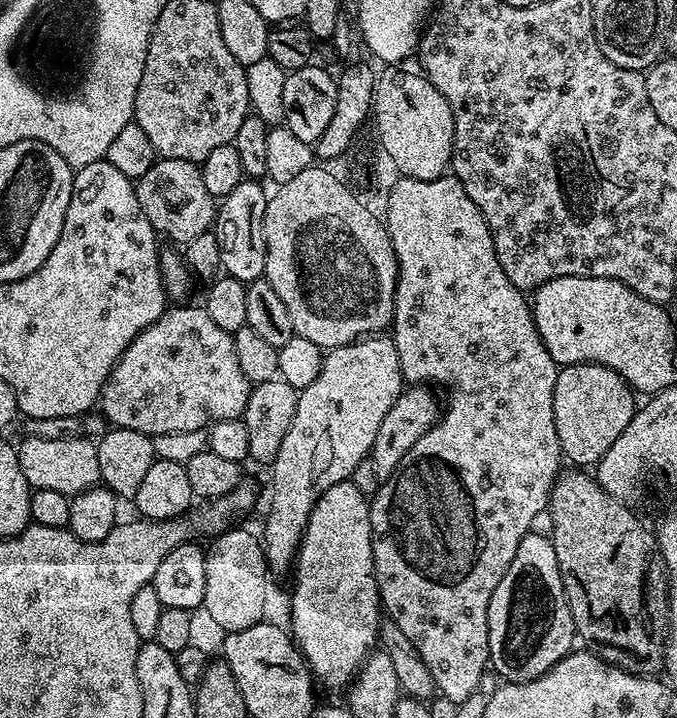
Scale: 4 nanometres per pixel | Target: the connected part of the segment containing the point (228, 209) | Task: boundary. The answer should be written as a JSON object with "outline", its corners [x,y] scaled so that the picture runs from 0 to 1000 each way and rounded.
{"outline":[[[372,248],[355,252],[340,270],[323,280],[319,292],[316,322],[325,344],[325,370],[335,383],[362,393],[386,389],[393,370],[393,326],[390,305],[397,269],[390,267],[388,255]]]}

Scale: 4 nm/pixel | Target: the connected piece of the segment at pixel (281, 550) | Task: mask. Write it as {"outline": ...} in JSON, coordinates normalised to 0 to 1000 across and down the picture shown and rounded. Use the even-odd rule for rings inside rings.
{"outline":[[[551,465],[535,474],[524,474],[521,479],[489,486],[479,497],[476,515],[470,515],[470,526],[464,526],[458,538],[442,542],[434,588],[428,588],[428,599],[422,599],[417,623],[411,625],[411,632],[399,648],[402,703],[397,705],[396,720],[390,724],[387,756],[390,776],[403,798],[424,798],[433,790],[437,767],[443,765],[443,752],[449,747],[449,735],[455,731],[470,694],[476,694],[476,688],[482,688],[487,677],[507,669],[518,669],[524,652],[536,641],[545,639],[552,610],[558,610],[558,593],[564,593],[564,582],[570,582],[576,565],[582,565],[600,539],[597,524],[591,519],[591,507],[594,508],[594,492],[585,486],[578,467]]]}

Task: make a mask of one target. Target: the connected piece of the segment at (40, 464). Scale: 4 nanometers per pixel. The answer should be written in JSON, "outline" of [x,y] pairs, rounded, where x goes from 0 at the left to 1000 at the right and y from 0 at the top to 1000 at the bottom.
{"outline":[[[117,606],[102,607],[97,613],[35,607],[31,614],[27,618],[27,643],[32,649],[32,660],[38,660],[43,681],[86,682],[86,688],[105,694],[149,673],[145,627],[134,611]]]}

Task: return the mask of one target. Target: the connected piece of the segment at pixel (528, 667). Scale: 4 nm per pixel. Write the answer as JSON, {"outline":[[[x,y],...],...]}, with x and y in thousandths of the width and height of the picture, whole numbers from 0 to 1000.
{"outline":[[[796,738],[778,741],[765,760],[765,772],[759,772],[759,783],[753,783],[753,794],[747,794],[747,799],[742,799],[742,811],[736,811],[736,818],[730,822],[730,833],[724,833],[724,844],[721,845],[721,918],[724,921],[725,935],[728,937],[733,935],[740,942],[737,944],[740,948],[753,953],[770,953],[771,950],[793,947],[801,939],[806,939],[814,933],[830,915],[846,907],[849,897],[845,896],[849,891],[854,891],[851,868],[842,855],[842,844],[839,843],[839,834],[830,816],[830,799],[824,794],[824,777],[821,776],[821,767],[818,766],[815,753],[805,742],[802,747]]]}

